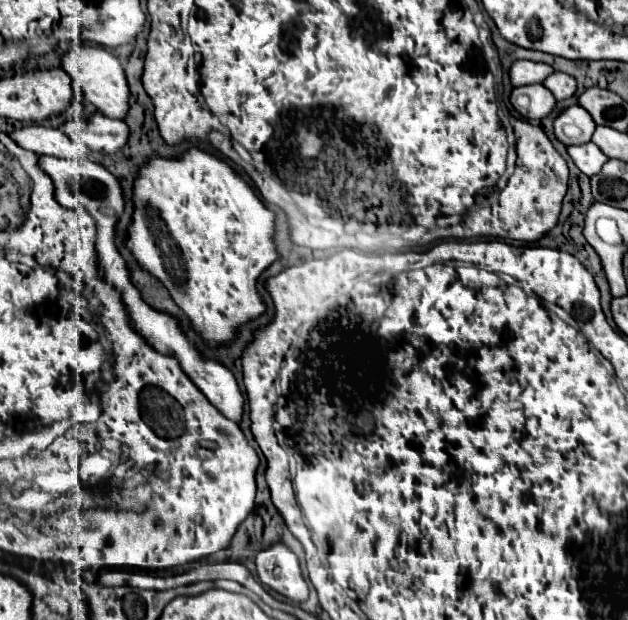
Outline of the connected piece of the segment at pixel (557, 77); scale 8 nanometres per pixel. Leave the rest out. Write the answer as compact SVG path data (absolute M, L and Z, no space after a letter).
M554 72L544 80L544 86L558 98L558 100L566 100L570 96L574 96L576 92L576 78L564 72Z

